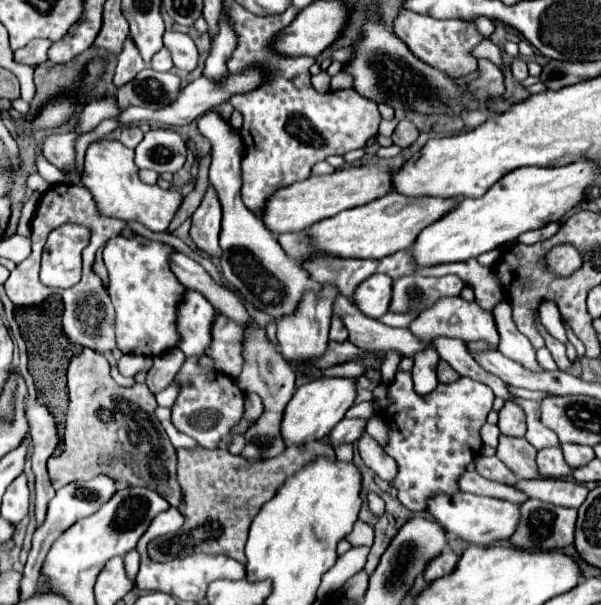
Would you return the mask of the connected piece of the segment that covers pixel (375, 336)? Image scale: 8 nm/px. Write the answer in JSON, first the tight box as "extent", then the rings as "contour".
{"extent":[333,294,425,356],"contour":[[[339,294],[333,302],[333,316],[339,316],[343,324],[347,324],[349,336],[359,348],[383,354],[387,350],[399,350],[403,356],[413,356],[425,348],[407,328],[387,328],[379,324],[379,320],[363,316],[343,294]]]}

